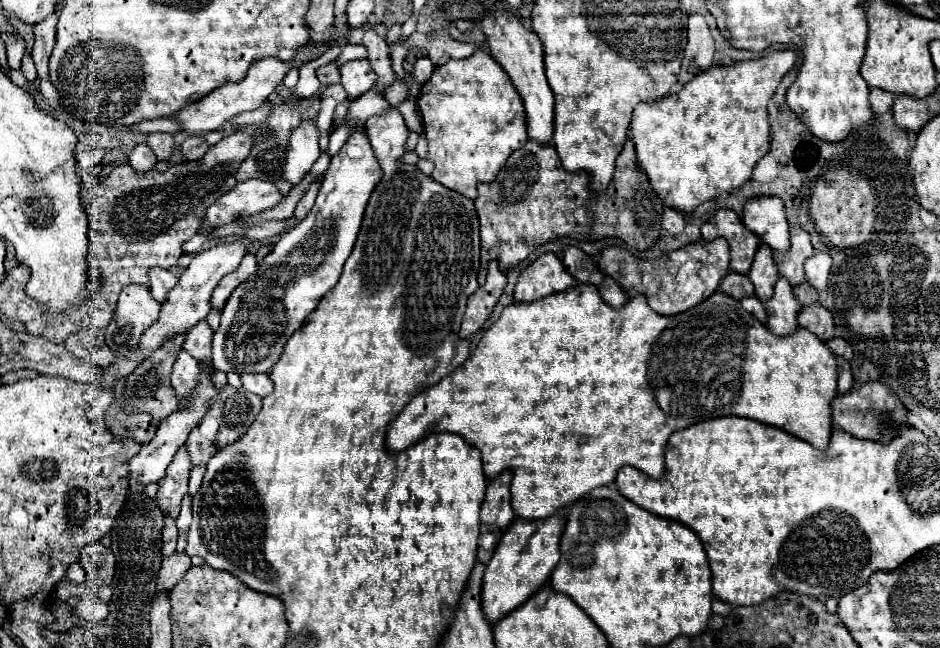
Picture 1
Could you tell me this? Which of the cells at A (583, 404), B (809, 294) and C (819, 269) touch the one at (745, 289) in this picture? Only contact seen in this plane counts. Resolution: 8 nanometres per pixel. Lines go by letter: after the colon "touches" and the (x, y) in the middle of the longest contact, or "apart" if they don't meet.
A: touches (728, 295)
B: apart
C: apart

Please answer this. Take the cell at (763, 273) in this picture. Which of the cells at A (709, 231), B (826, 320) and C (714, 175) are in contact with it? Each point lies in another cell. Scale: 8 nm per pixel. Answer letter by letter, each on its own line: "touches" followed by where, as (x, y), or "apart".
A: touches (753, 259)
B: apart
C: apart

